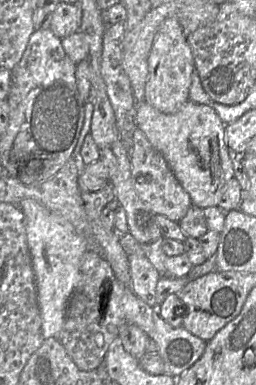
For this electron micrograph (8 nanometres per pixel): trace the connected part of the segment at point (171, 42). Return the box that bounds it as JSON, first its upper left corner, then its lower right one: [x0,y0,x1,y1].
[145,17,194,114]

